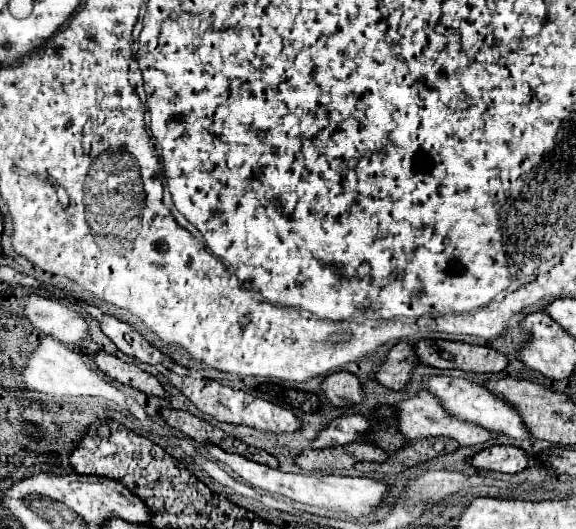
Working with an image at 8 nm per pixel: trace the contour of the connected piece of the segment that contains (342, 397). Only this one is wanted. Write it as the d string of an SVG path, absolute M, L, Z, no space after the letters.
M337 371L327 375L321 383L321 393L335 407L349 407L363 399L359 379L347 371Z

